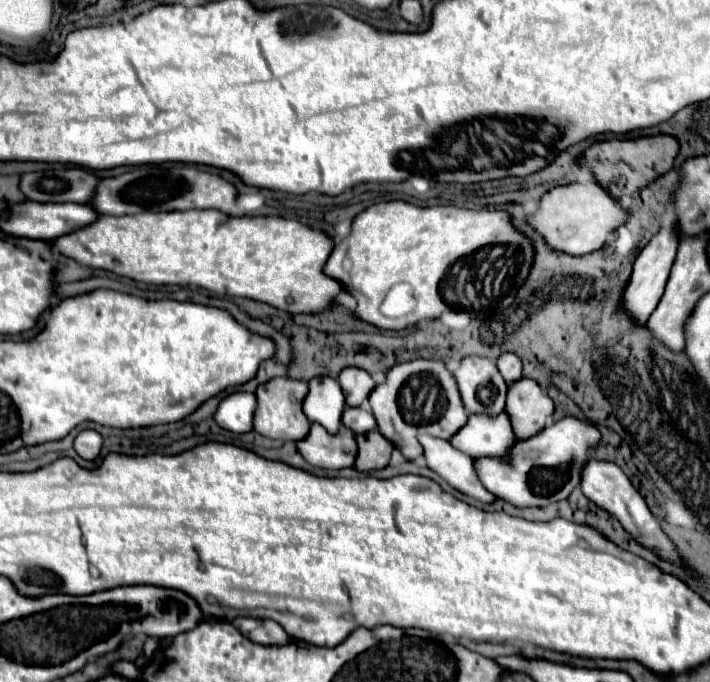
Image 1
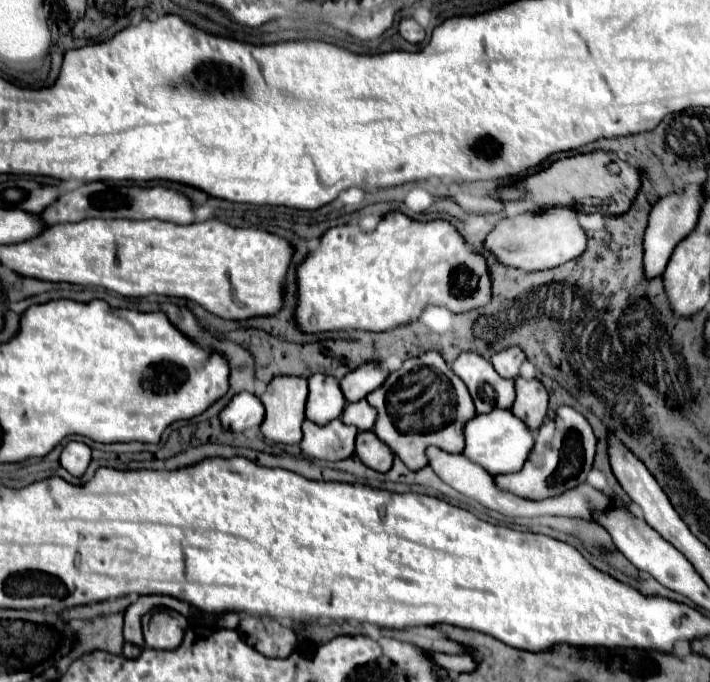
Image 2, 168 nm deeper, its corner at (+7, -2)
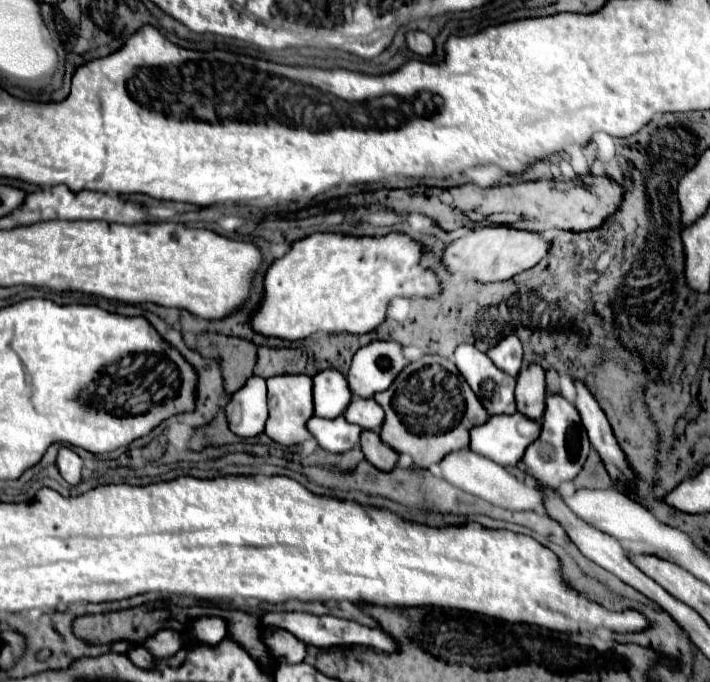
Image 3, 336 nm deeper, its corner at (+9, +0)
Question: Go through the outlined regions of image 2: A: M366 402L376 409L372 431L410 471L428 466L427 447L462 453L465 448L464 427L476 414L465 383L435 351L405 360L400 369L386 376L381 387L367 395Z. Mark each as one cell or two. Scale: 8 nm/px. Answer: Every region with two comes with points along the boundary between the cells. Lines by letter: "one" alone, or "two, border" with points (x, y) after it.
A: one

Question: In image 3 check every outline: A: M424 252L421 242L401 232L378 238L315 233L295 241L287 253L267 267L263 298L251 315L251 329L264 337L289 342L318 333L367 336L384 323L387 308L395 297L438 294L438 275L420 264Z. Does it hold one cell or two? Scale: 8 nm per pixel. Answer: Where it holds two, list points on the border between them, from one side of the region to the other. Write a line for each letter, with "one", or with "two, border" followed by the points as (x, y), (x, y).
A: one

